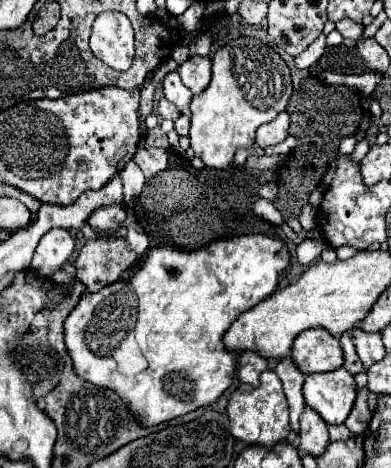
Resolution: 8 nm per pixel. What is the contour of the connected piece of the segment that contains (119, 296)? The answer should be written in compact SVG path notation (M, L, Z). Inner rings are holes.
M259 233L259 235L241 235L241 237L231 237L231 239L217 239L217 241L205 245L201 249L195 249L195 251L179 251L177 247L169 247L169 245L153 247L149 251L149 255L145 257L143 265L139 267L139 271L131 279L115 281L113 285L109 285L109 287L105 287L105 289L101 289L97 293L85 293L81 297L79 305L65 319L65 345L67 345L69 355L73 359L75 371L83 379L89 379L89 383L93 383L93 385L115 389L117 393L121 393L121 399L125 399L129 403L129 409L141 419L141 423L145 427L159 425L163 421L181 417L181 415L185 415L189 411L195 411L199 407L215 403L223 395L223 391L233 383L233 373L235 373L235 367L239 363L239 353L229 351L223 345L225 331L231 327L231 323L245 309L255 307L257 303L261 303L265 297L269 297L277 289L279 275L289 267L289 261L291 261L291 257L289 257L289 251L287 251L285 243L281 239L277 239L277 237L263 235L263 233Z

